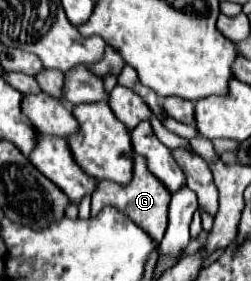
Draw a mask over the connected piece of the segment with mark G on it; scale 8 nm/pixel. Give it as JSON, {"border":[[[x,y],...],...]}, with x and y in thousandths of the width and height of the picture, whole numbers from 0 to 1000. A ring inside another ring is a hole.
{"border":[[[534,548],[534,633],[510,662],[462,662],[454,648],[398,648],[382,683],[367,690],[367,769],[382,769],[414,733],[454,733],[494,769],[510,769],[526,790],[542,790],[598,847],[614,847],[622,868],[637,868],[661,804],[669,804],[669,719],[677,690],[653,676],[645,648],[622,648],[606,619],[590,619],[590,591],[558,548]]]}

